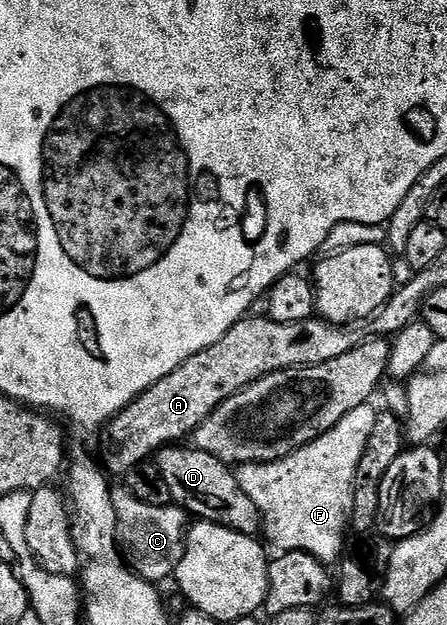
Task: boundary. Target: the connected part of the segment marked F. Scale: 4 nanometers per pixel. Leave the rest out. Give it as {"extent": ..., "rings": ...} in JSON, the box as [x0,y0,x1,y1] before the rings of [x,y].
{"extent":[235,403,377,566],"rings":[[[371,403],[350,410],[338,426],[326,430],[314,442],[291,452],[281,460],[271,460],[265,464],[241,464],[235,469],[236,481],[242,490],[258,506],[262,519],[262,528],[280,550],[289,552],[305,552],[326,566],[332,566],[345,555],[344,535],[349,535],[352,523],[352,507],[354,506],[354,490],[358,462],[362,462],[362,454],[366,450],[366,442],[370,442],[370,430],[374,430],[377,409]]]}

